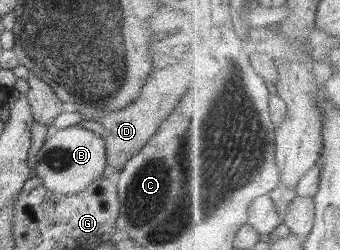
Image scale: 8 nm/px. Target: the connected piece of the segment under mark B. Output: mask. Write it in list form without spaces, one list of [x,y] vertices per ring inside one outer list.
[[[77,125],[64,130],[51,127],[37,153],[33,175],[37,175],[44,186],[55,194],[75,195],[85,191],[91,182],[104,176],[106,166],[106,142],[101,135]]]

